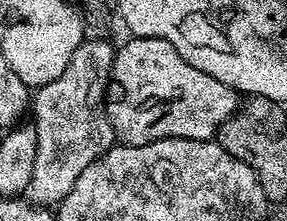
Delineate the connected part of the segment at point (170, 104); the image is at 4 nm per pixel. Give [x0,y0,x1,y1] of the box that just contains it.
[104,38,240,147]

